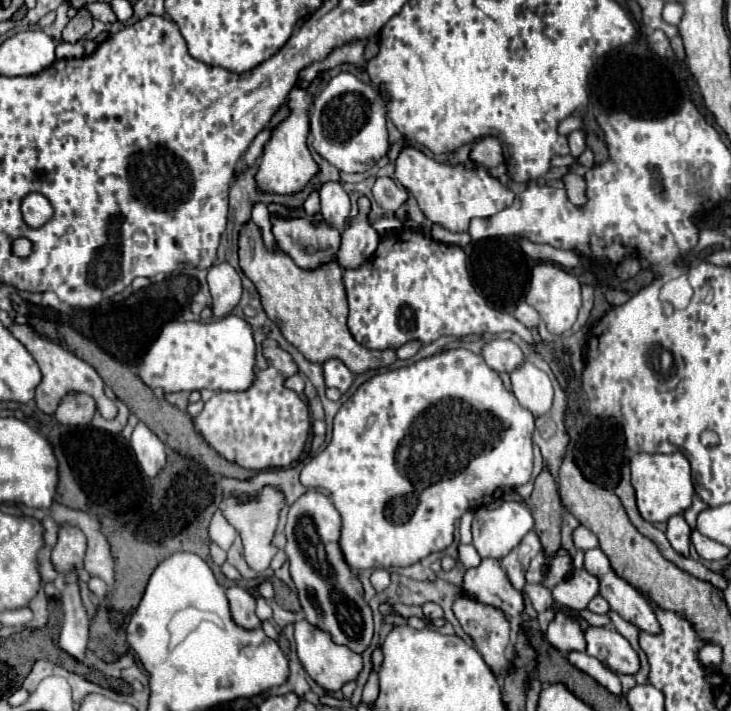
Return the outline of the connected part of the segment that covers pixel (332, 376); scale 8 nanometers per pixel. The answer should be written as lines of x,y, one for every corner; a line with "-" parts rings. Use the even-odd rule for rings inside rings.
328,359
328,363
322,365
324,367
324,379
328,387
336,387
342,393
350,389
352,385
352,371
348,371
348,367
344,367
344,363
340,363
338,359

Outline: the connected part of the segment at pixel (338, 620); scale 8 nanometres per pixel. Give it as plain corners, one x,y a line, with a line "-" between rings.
306,491
288,511
284,535
288,539
290,575
298,587
304,617
312,625
328,631
336,643
350,647
354,653
362,653
374,635
372,611
362,597
362,585
342,559
338,547
340,513
334,503
320,491

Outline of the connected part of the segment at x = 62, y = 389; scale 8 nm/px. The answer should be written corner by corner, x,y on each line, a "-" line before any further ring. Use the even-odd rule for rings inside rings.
12,323
10,327
10,333
32,353
32,357
36,359
36,363
40,365
40,371
42,371
42,381
40,385
36,387
36,397
34,397
34,403
36,407
46,413
46,415
52,415
60,403
60,399
70,393
70,391
82,391
82,393
88,393
90,397
96,399
96,405
98,405
98,411
102,413
102,417
106,419
112,419
114,417
114,403
104,395
104,383
100,379
100,375
86,363
82,361
80,357
76,357
74,353
70,353
68,349
64,349
62,345
38,335
30,325
20,325
20,323

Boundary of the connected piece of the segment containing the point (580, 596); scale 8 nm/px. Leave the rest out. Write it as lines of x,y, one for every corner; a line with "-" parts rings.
578,569
568,573
554,589
552,597
556,603
572,607
576,611
586,609
592,597
598,595
598,579
590,575
586,569

